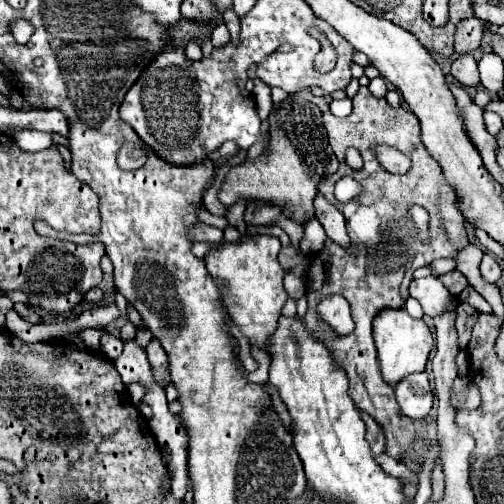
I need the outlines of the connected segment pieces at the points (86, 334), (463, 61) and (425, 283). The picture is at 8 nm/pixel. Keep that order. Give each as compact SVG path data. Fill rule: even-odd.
M84 329L84 331L78 331L78 337L82 339L82 343L90 349L98 349L100 347L100 335L102 331L100 329Z
M460 55L450 69L450 75L462 83L462 87L478 87L480 75L478 75L478 63L472 55Z
M434 275L414 279L410 283L410 295L420 301L424 313L430 317L436 317L438 313L442 313L452 303L448 289Z

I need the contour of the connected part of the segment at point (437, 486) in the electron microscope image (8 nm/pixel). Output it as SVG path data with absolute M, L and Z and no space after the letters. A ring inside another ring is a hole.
M440 461L436 463L434 471L432 471L432 501L440 501L440 497L444 497L444 471L440 469Z

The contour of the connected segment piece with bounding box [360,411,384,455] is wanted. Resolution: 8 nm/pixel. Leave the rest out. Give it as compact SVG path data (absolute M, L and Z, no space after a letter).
M360 411L362 415L362 421L366 423L366 441L368 441L368 445L370 445L370 449L372 449L372 453L374 455L380 455L380 453L384 453L384 433L382 433L382 429L380 429L380 425L368 415L368 413L364 413L364 411Z

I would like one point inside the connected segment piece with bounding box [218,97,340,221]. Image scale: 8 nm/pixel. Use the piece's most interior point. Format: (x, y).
(299, 152)

